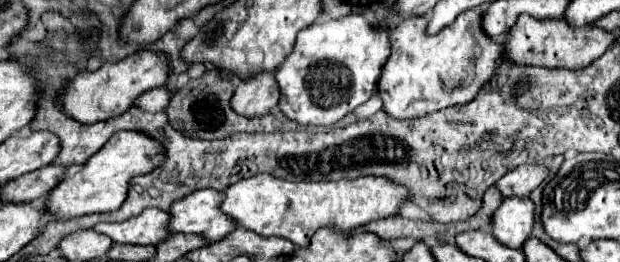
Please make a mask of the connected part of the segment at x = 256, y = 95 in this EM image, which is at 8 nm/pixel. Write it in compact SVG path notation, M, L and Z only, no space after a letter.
M264 72L256 74L252 82L240 82L230 100L230 106L244 118L260 118L278 104L278 98L280 90L276 90L272 72Z

